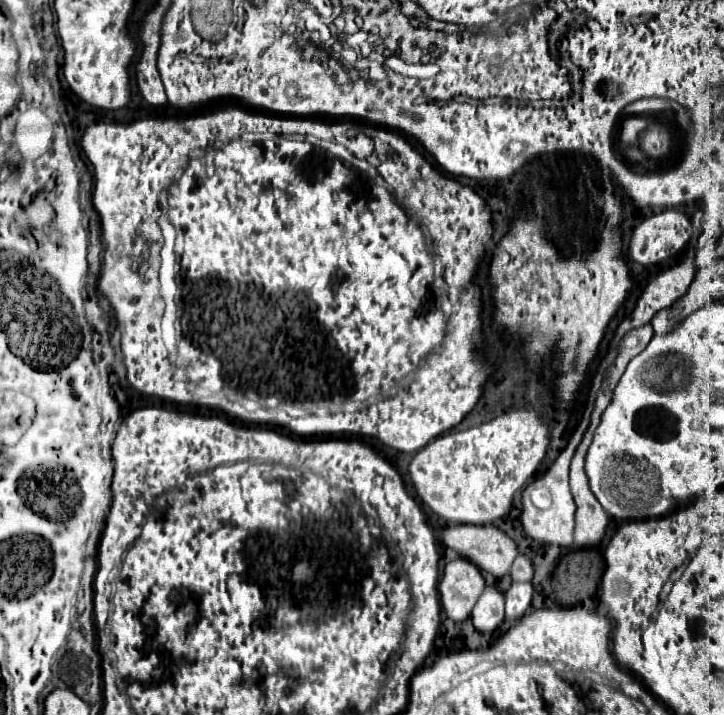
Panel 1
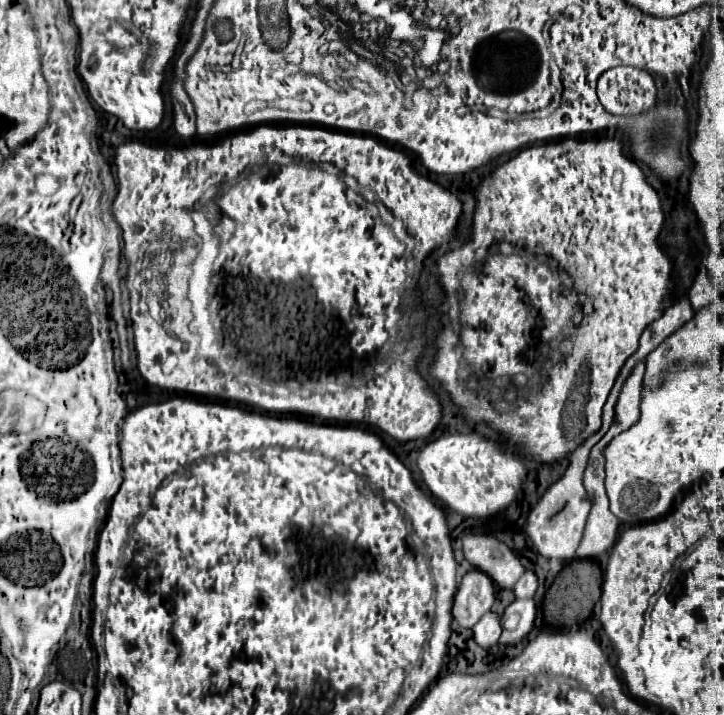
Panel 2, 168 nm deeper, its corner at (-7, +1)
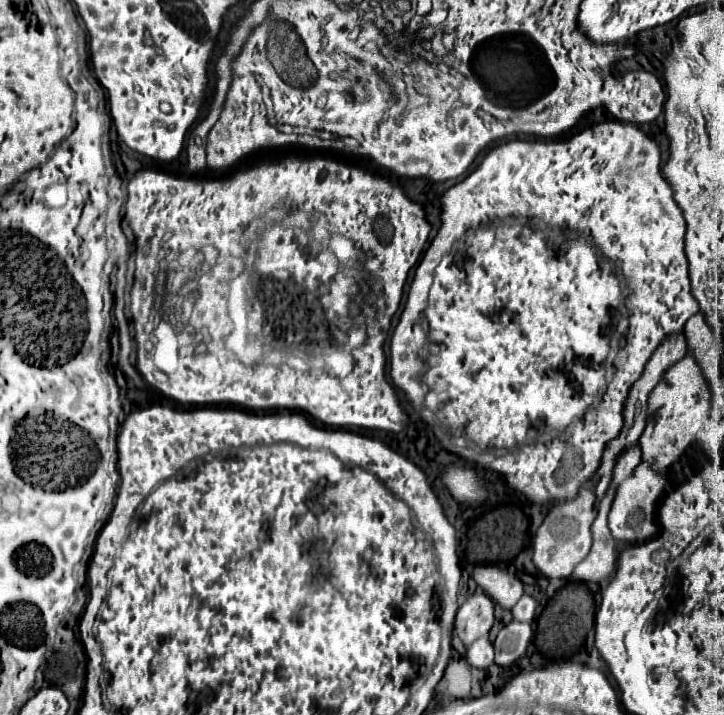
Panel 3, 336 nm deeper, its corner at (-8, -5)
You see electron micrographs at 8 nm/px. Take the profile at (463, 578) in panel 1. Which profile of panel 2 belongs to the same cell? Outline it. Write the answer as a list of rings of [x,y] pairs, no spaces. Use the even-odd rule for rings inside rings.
[[[471,570],[463,576],[453,602],[453,618],[463,628],[473,628],[495,602],[493,582],[487,574]]]

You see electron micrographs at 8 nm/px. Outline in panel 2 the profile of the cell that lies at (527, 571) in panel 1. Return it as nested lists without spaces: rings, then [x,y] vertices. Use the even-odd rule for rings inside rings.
[[[527,570],[521,576],[521,580],[515,584],[515,590],[513,592],[515,592],[517,598],[533,598],[535,590],[537,590],[537,576],[531,570]]]

